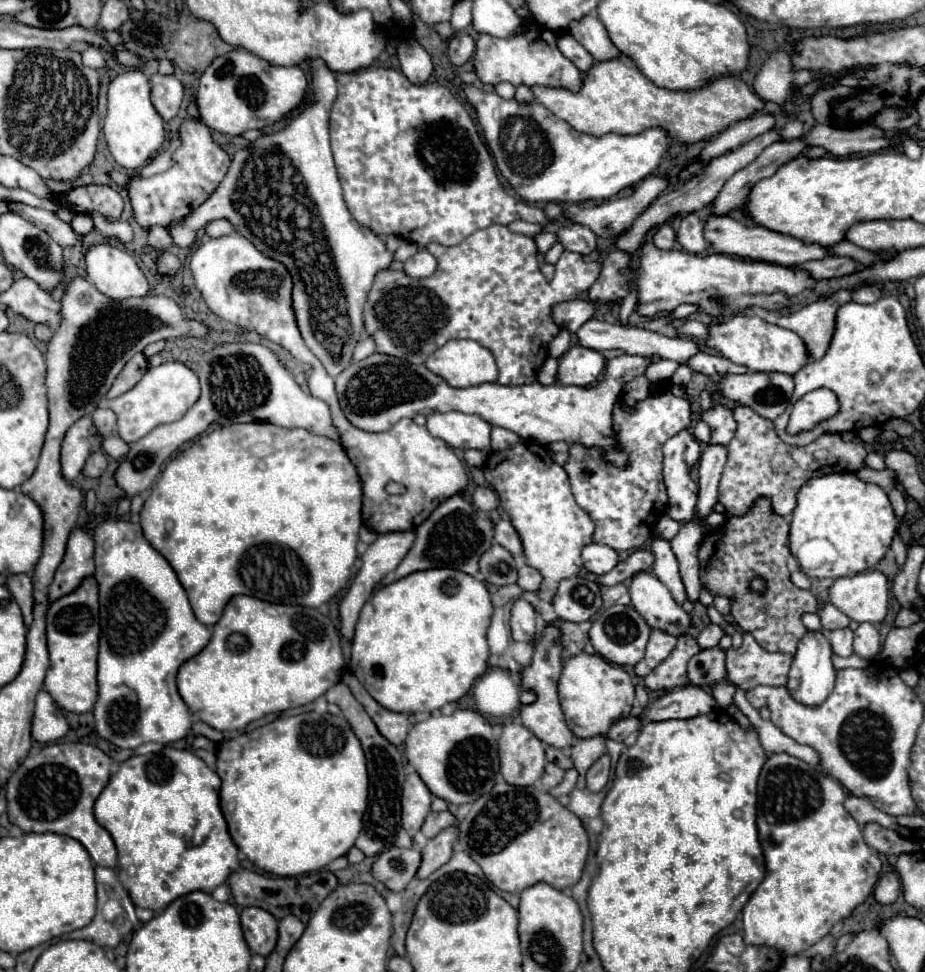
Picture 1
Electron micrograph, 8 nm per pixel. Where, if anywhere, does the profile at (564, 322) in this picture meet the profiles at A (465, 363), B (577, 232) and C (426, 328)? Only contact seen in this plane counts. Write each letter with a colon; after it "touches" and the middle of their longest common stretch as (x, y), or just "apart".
A: apart
B: apart
C: touches (556, 304)

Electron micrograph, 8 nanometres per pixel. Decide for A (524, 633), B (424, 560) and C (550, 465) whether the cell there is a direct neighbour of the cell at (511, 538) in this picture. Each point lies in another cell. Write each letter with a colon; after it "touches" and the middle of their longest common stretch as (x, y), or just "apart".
A: apart
B: touches (492, 532)
C: touches (516, 533)

